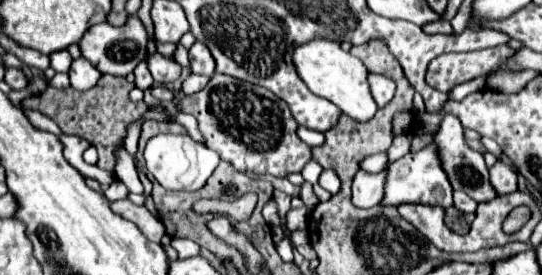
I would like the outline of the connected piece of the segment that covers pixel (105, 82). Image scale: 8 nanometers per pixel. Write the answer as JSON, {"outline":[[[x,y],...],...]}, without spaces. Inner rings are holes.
{"outline":[[[102,76],[94,88],[86,92],[78,92],[74,88],[66,90],[56,90],[56,88],[46,88],[40,94],[34,94],[24,102],[26,108],[40,110],[42,114],[50,116],[64,134],[74,134],[84,140],[88,140],[92,146],[98,148],[98,166],[102,170],[108,170],[114,174],[116,166],[116,150],[118,146],[124,144],[128,126],[136,120],[140,120],[148,112],[146,102],[132,102],[130,100],[130,90],[134,84],[130,84],[126,78],[116,78],[116,76]],[[60,108],[68,108],[68,114],[60,114]]]}

